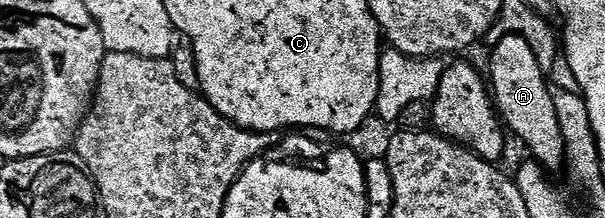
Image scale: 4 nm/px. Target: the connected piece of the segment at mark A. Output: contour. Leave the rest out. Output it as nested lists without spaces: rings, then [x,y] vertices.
[[[507,36],[491,48],[491,53],[493,57],[489,60],[487,76],[491,81],[491,95],[504,127],[512,135],[514,132],[529,147],[529,152],[533,155],[530,157],[542,168],[552,170],[552,168],[562,167],[565,164],[565,143],[563,142],[563,130],[559,130],[559,117],[555,115],[553,88],[547,79],[547,73],[540,69],[539,61],[535,58],[531,46],[527,44],[523,36]]]

